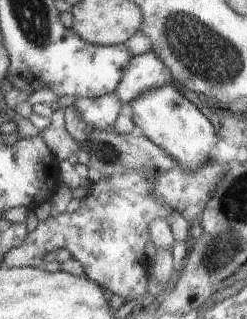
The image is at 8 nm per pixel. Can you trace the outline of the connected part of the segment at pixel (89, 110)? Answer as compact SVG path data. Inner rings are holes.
M115 92L105 94L99 98L76 98L73 102L75 114L87 125L101 130L112 130L115 120L126 109Z

